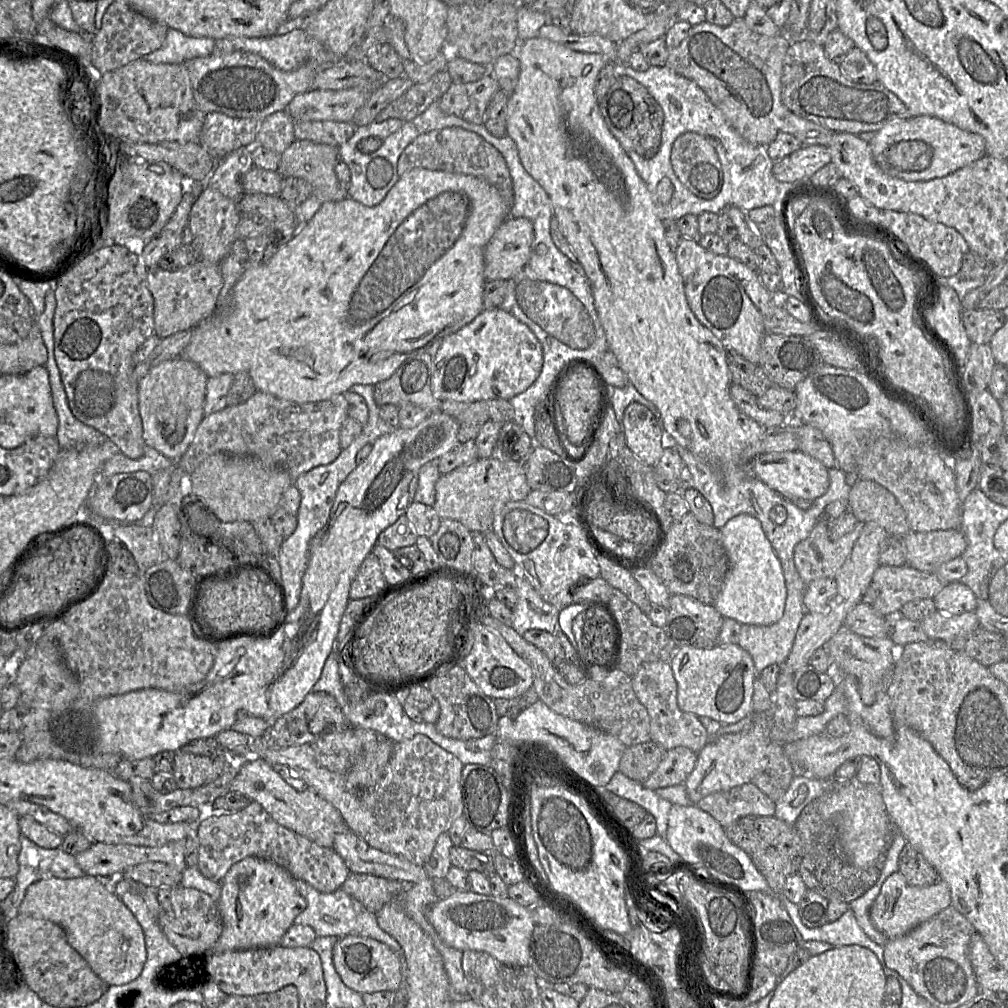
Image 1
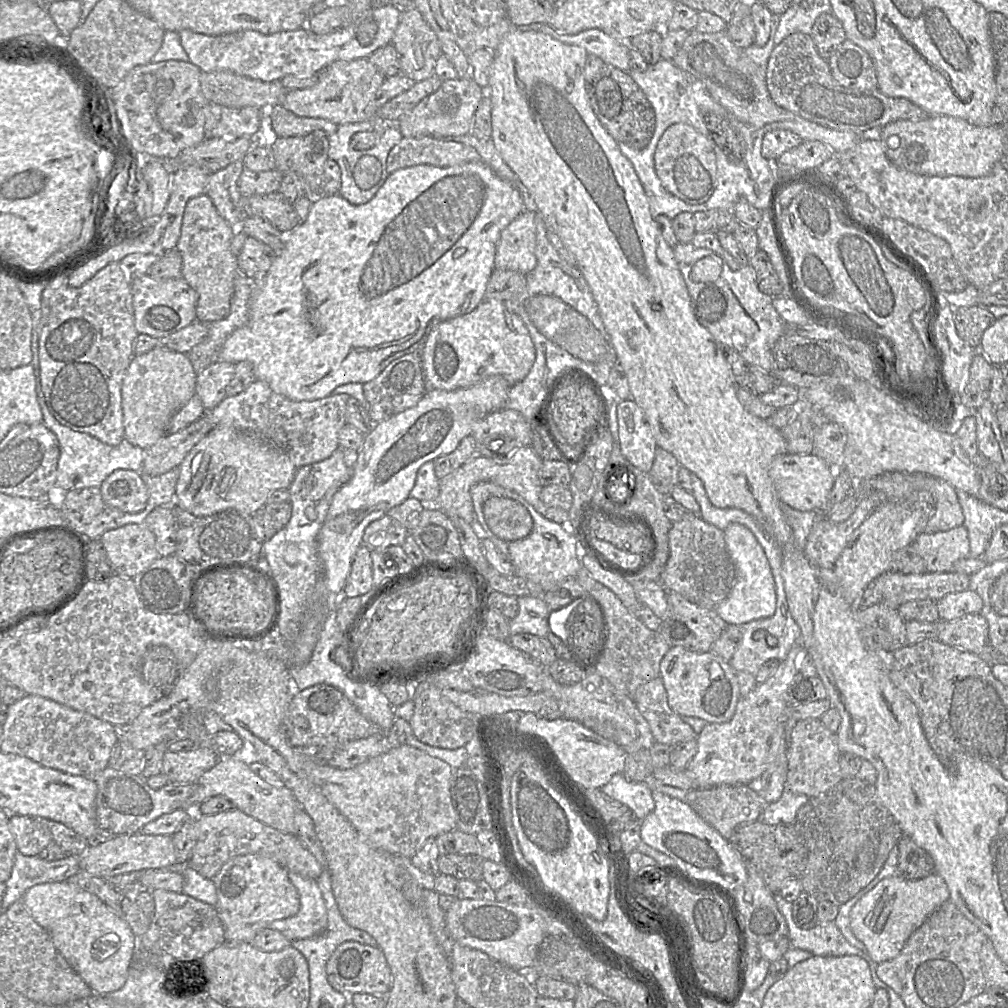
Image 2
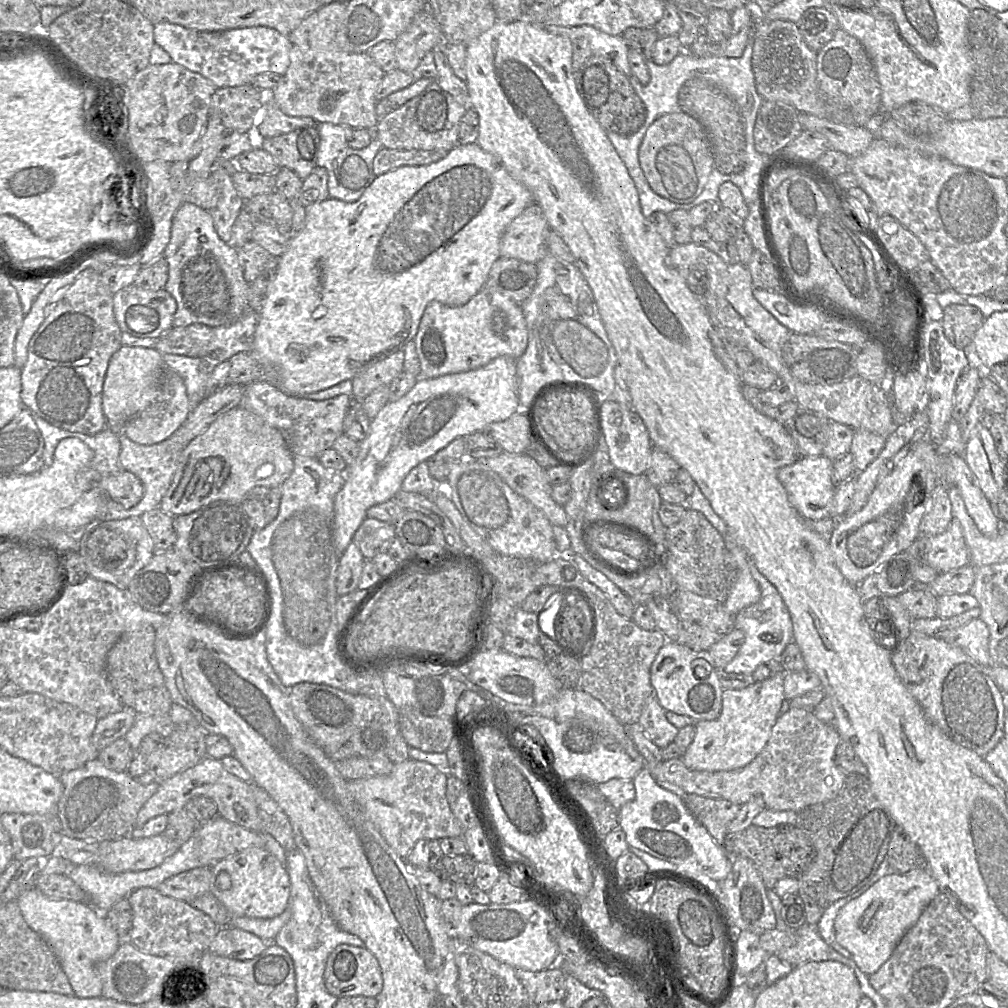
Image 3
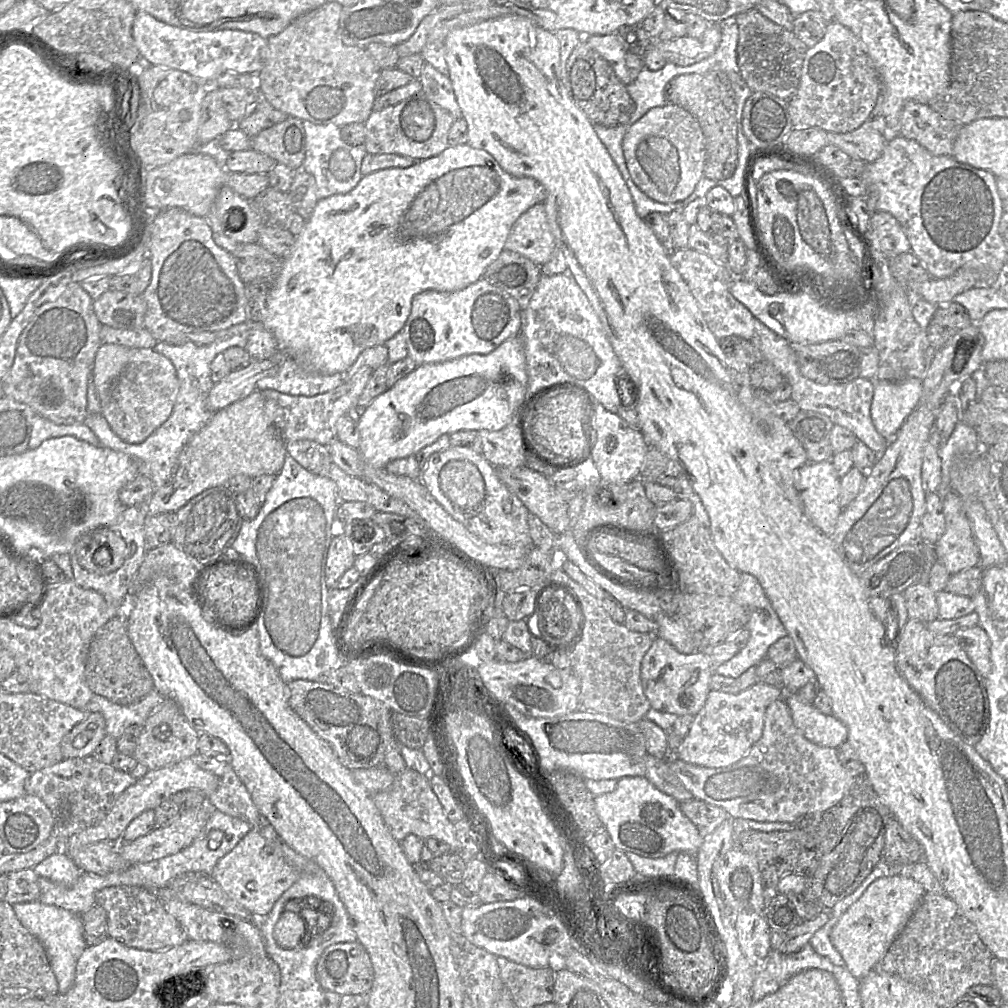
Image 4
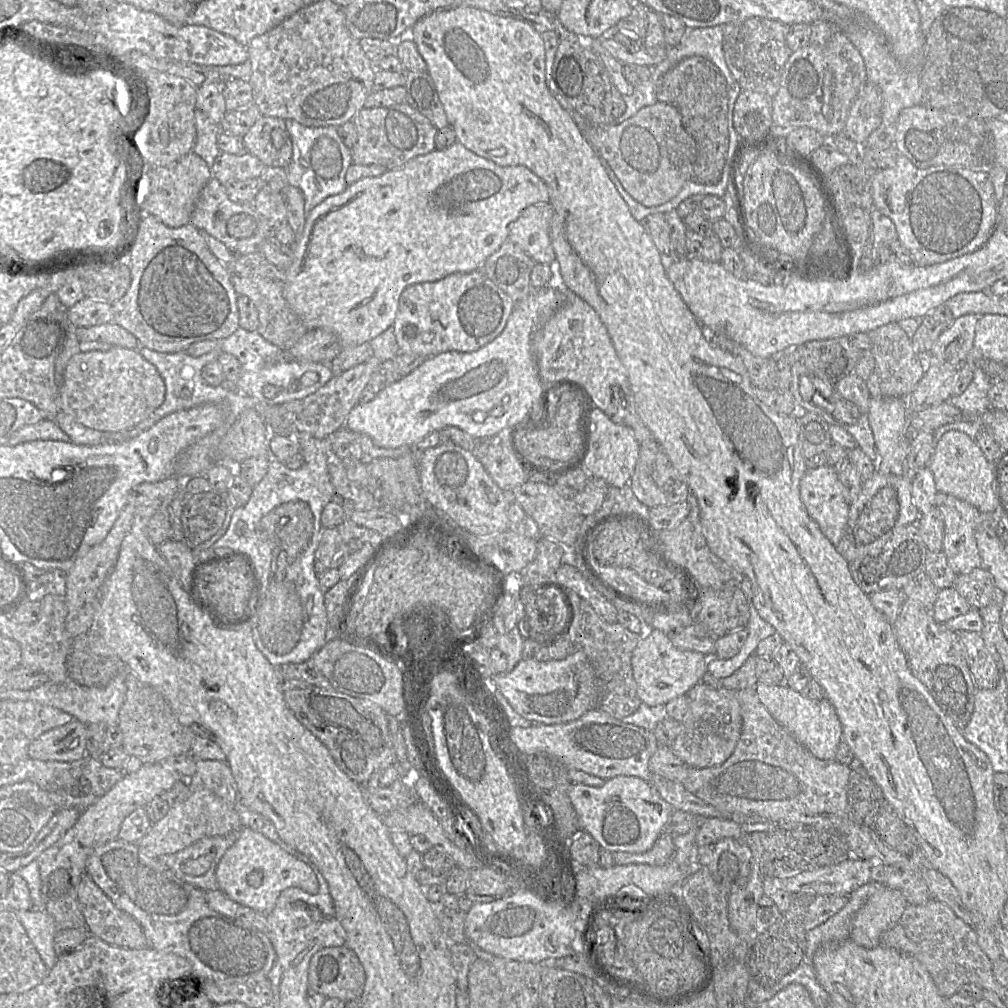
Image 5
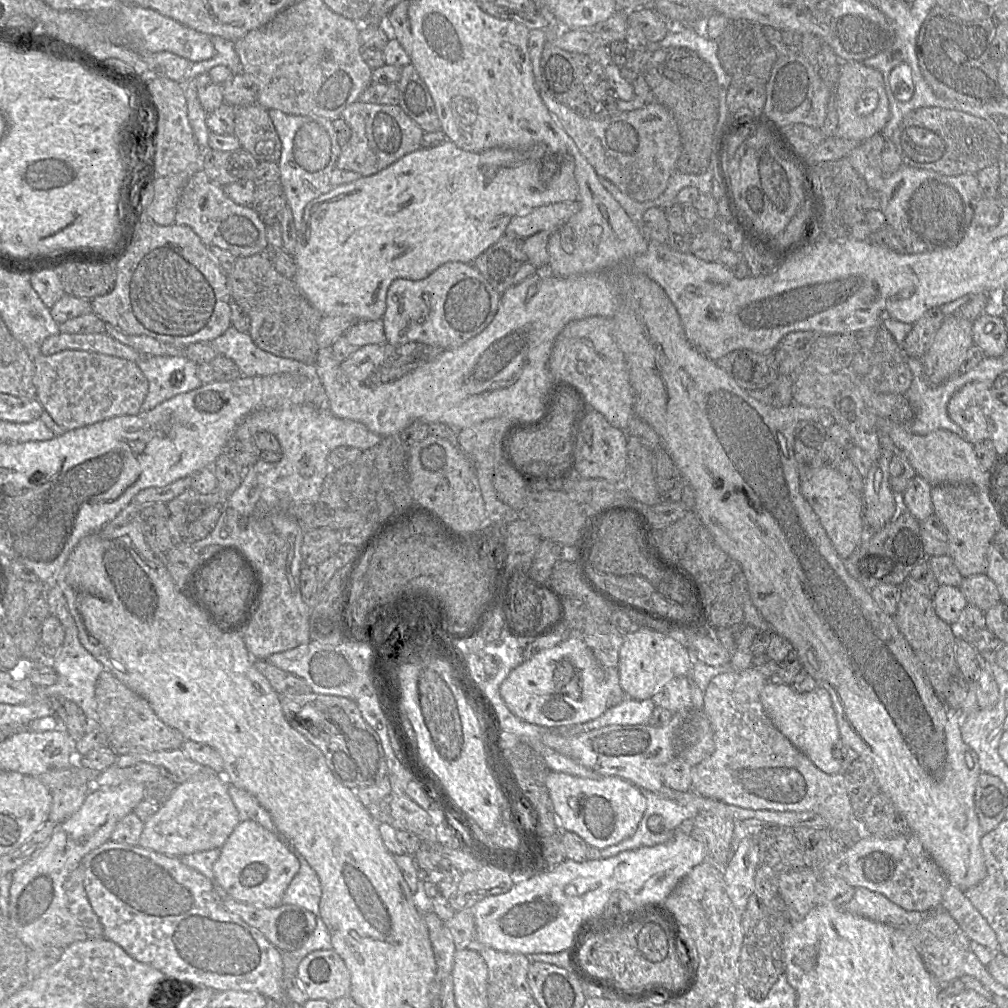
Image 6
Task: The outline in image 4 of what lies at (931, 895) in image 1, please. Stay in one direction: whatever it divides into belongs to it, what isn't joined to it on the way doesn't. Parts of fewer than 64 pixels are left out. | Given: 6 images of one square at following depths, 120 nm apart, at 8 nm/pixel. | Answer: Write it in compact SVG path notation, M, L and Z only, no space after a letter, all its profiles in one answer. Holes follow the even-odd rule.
M888 875L873 882L843 913L832 928L831 941L854 977L863 979L873 970L903 931L925 894L924 887L915 880Z

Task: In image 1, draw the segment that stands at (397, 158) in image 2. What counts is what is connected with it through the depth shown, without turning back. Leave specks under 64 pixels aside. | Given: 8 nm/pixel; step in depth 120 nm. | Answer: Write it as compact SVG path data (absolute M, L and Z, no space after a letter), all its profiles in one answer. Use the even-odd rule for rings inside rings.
M460 127L443 128L418 135L401 153L397 163L397 173L404 175L414 168L445 171L481 178L494 186L509 211L514 200L512 179L501 153L481 136Z

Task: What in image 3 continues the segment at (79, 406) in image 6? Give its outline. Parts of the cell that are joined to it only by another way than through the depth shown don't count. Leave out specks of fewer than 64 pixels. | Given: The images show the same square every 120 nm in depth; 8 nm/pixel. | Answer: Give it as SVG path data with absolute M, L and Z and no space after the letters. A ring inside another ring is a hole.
M166 366L159 371L155 381L155 399L145 410L130 419L123 427L122 434L140 445L152 445L169 438L187 420L192 406L189 403L183 379Z

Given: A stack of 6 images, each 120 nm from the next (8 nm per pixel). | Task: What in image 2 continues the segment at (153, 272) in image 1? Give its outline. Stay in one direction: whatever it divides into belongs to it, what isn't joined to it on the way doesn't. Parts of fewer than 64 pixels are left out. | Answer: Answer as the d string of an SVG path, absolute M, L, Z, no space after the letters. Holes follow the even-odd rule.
M147 274L132 278L134 323L139 334L162 338L169 336L196 321L197 293L181 277L153 279Z

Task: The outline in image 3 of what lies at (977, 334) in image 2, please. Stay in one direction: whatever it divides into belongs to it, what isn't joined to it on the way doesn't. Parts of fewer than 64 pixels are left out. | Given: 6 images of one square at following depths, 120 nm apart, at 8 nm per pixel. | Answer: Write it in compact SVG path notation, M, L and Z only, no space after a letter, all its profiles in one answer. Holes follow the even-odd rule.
M951 304L944 308L941 320L944 334L956 347L964 349L984 322L981 310L970 304Z

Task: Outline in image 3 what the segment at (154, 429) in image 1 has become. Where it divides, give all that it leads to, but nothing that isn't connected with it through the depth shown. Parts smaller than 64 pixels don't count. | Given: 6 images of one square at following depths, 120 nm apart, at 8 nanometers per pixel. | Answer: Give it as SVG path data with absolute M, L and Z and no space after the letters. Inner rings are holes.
M122 345L112 355L102 393L102 407L107 429L110 429L117 435L122 434L124 425L151 405L155 399L157 374L163 366L162 353L153 348Z

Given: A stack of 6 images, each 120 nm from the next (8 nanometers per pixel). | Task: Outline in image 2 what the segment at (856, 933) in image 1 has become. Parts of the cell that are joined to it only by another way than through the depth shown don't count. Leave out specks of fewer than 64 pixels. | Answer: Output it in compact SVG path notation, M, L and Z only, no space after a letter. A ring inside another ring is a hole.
M779 893L774 894L774 899L786 920L791 947L807 950L818 956L857 955L864 960L872 960L866 951L852 946L846 940L835 921L820 922L811 929L802 929L793 919L792 902L787 901Z

